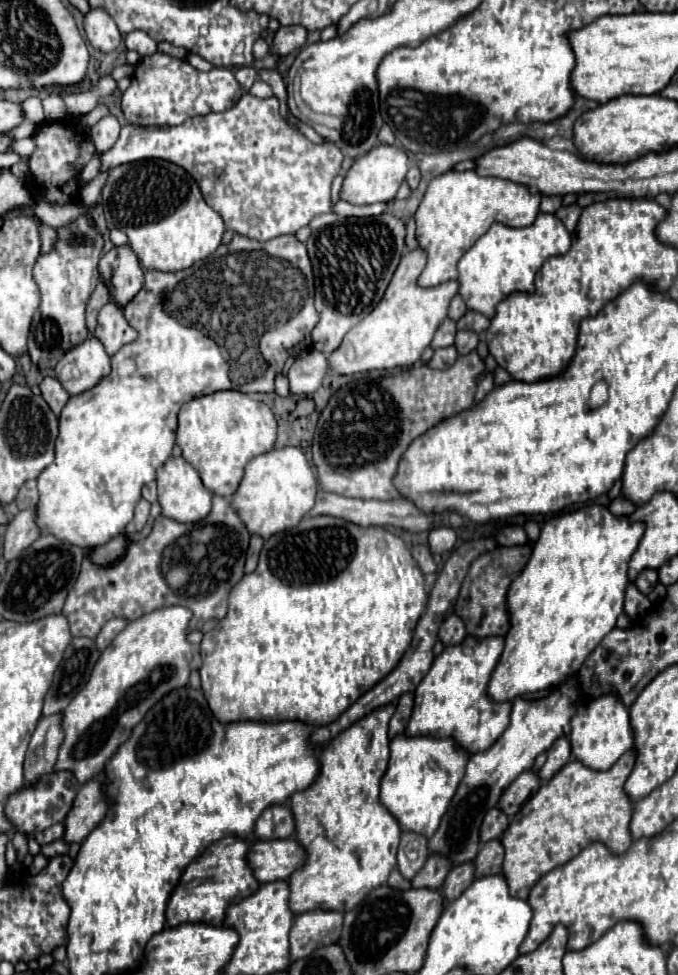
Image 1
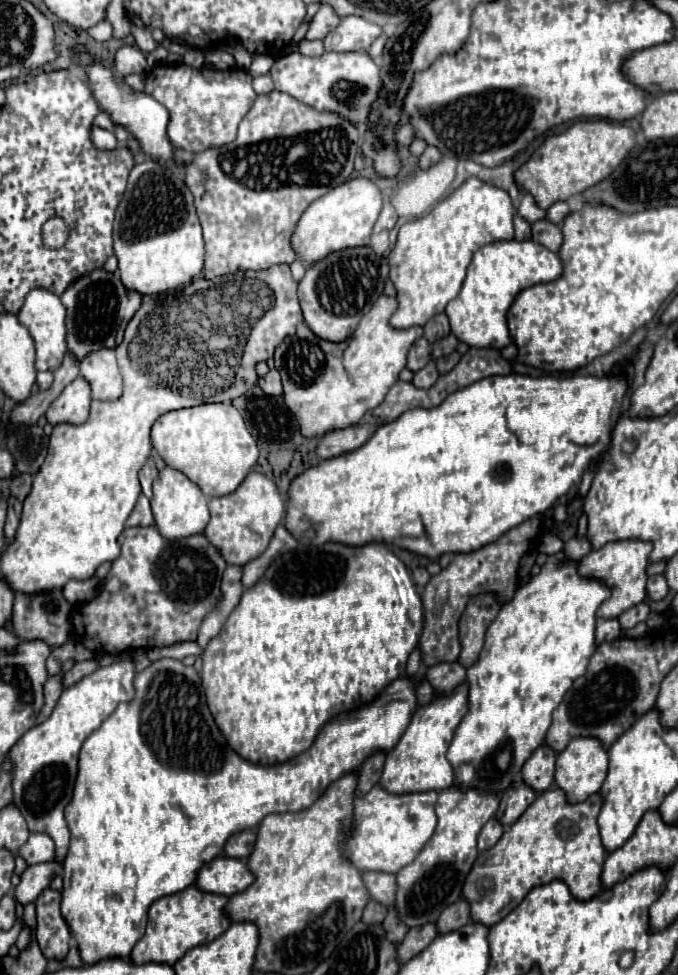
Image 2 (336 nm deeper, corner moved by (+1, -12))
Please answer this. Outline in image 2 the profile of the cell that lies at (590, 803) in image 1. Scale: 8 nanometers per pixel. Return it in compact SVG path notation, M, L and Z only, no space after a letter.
M556 786L538 794L518 822L514 822L498 844L488 850L488 858L486 852L480 852L474 862L474 870L466 878L462 890L464 898L470 900L472 920L494 926L506 918L532 888L556 878L566 882L572 896L578 900L590 900L600 894L606 848L600 840L596 818L602 804L604 800L600 794L592 794L580 804L570 804L566 792Z

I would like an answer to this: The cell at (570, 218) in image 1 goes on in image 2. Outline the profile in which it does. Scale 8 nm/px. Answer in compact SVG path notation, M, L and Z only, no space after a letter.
M538 220L532 224L532 240L550 248L552 252L558 252L562 246L564 234L558 224L554 224L550 220Z

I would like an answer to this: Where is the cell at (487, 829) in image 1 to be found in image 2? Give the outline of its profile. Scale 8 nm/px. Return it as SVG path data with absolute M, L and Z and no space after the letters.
M490 818L490 820L486 822L486 826L480 830L480 836L478 836L478 850L484 852L484 850L492 848L492 846L500 840L502 832L504 832L504 830L502 830L502 824L500 824L496 818Z

